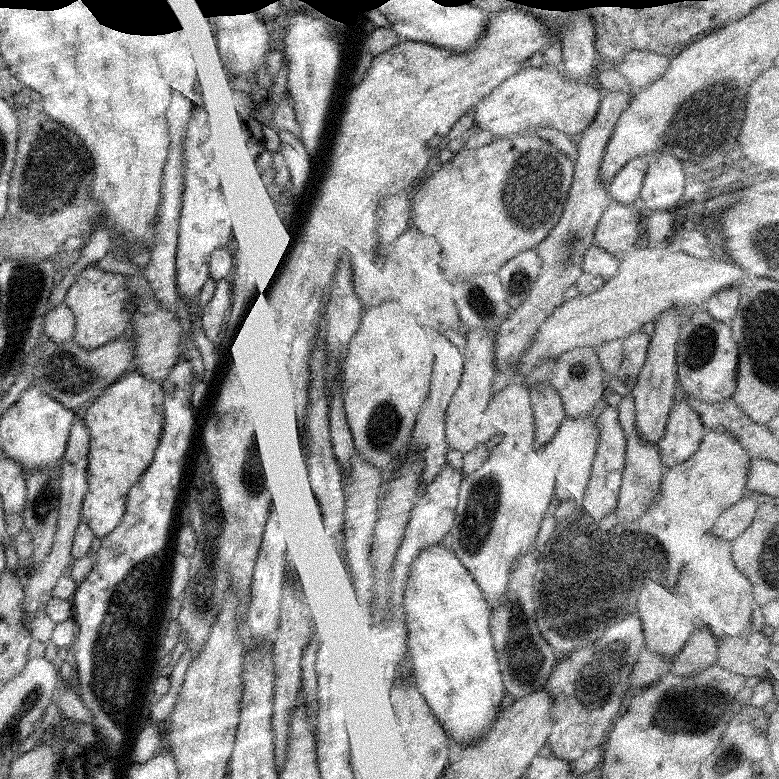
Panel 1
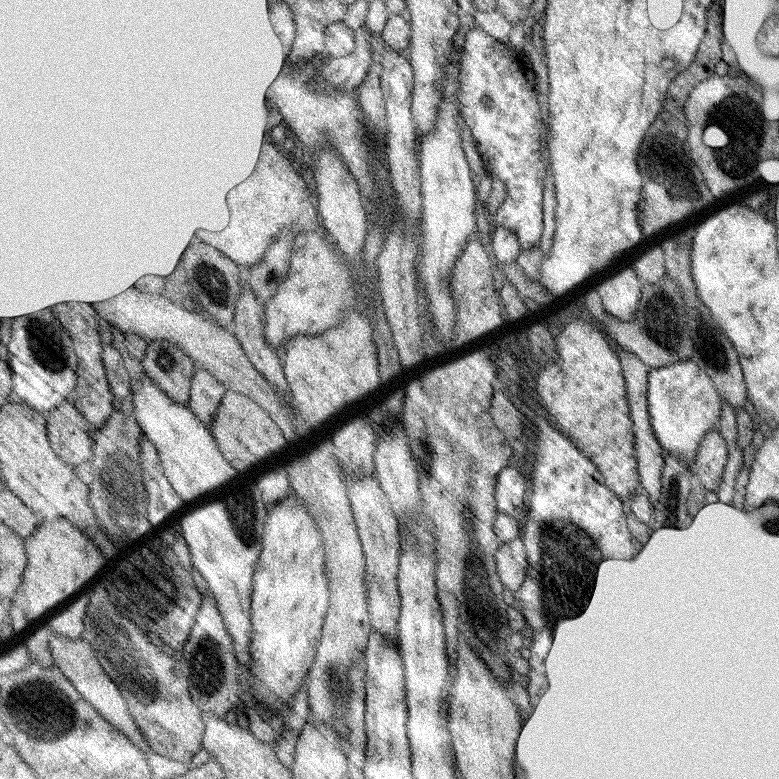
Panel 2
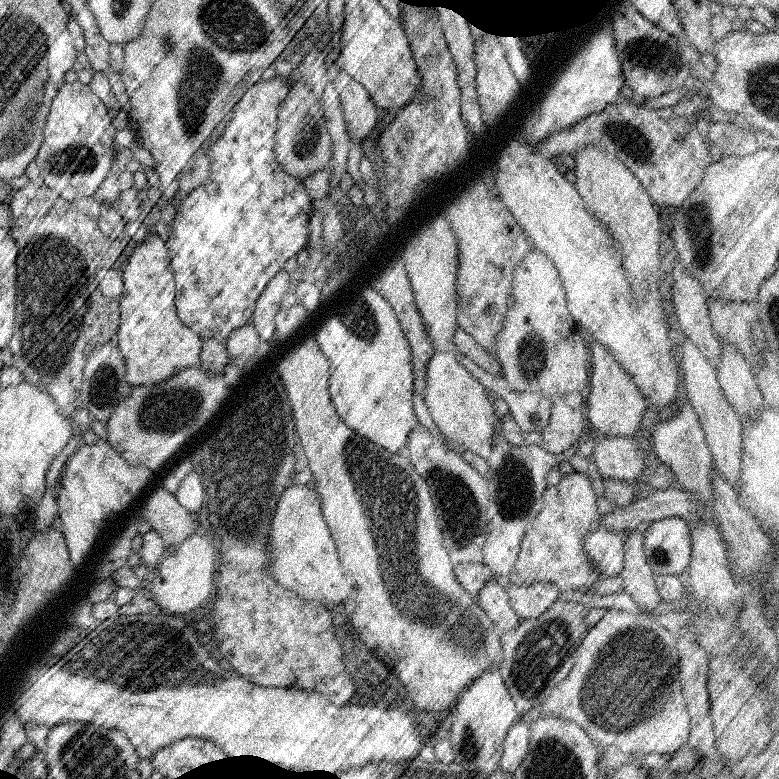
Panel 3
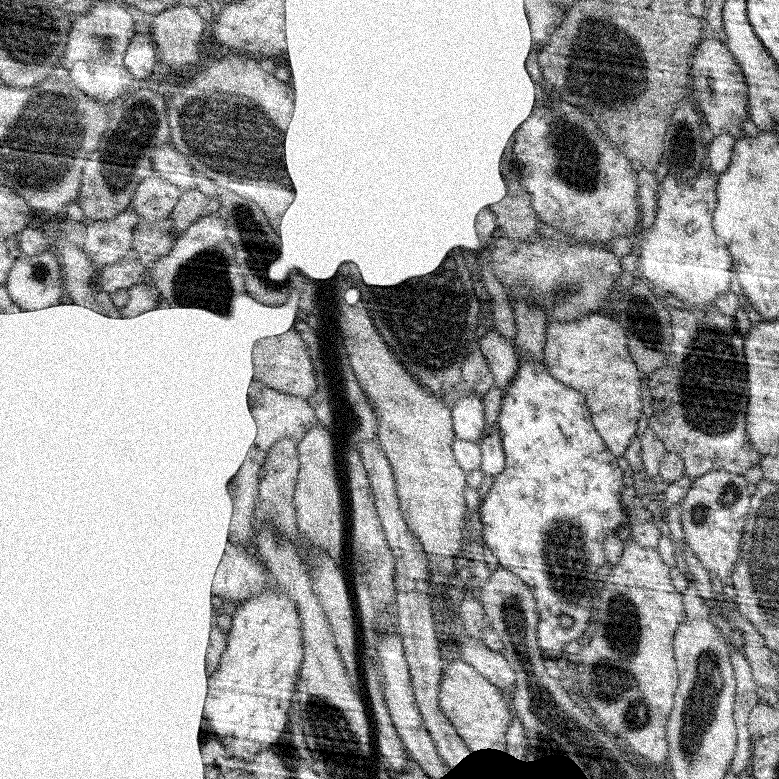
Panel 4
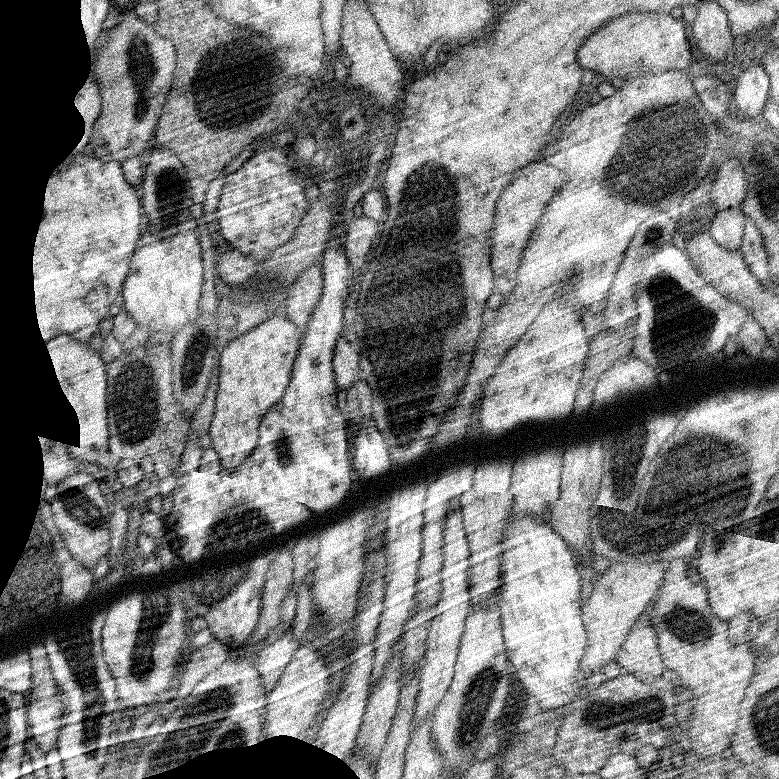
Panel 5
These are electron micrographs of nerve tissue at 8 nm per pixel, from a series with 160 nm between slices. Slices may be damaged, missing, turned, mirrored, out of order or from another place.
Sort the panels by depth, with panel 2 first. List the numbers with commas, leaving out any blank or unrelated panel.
2, 1, 5, 4, 3

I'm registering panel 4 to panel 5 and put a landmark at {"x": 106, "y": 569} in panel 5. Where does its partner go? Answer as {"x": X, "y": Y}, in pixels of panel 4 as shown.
{"x": 702, "y": 555}

